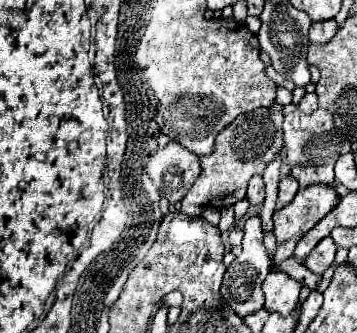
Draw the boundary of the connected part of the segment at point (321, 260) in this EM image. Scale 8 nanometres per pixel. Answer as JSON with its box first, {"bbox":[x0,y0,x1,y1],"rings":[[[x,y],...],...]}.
{"bbox":[305,237,337,275],"rings":[[[325,237],[323,241],[319,241],[319,245],[315,247],[315,251],[307,257],[305,261],[305,267],[311,269],[313,273],[317,275],[323,275],[327,267],[331,267],[333,259],[335,259],[335,251],[337,251],[337,245],[331,237]]]}

